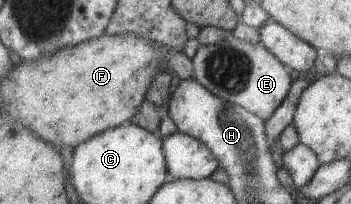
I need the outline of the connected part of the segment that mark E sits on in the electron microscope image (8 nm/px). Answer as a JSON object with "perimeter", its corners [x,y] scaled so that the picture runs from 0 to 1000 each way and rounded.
{"perimeter":[[[641,152],[641,186],[618,216],[567,225],[561,265],[550,275],[553,382],[584,422],[604,461],[664,515],[687,520],[755,593],[806,505],[821,471],[829,392],[826,338],[806,319],[746,211],[718,211],[670,186],[661,152]]]}

